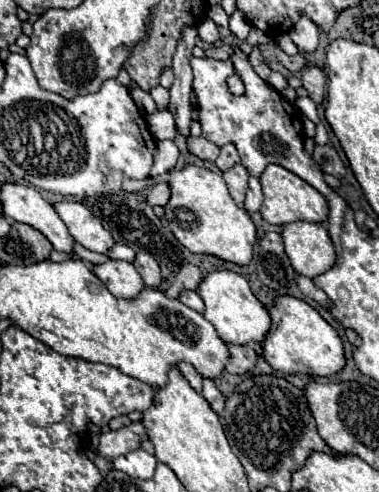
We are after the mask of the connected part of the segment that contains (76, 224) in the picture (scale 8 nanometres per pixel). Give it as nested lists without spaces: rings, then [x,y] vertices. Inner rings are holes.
[[[56,201],[54,211],[66,223],[70,235],[86,249],[96,253],[106,253],[114,245],[112,235],[102,227],[100,219],[92,215],[82,203]]]

